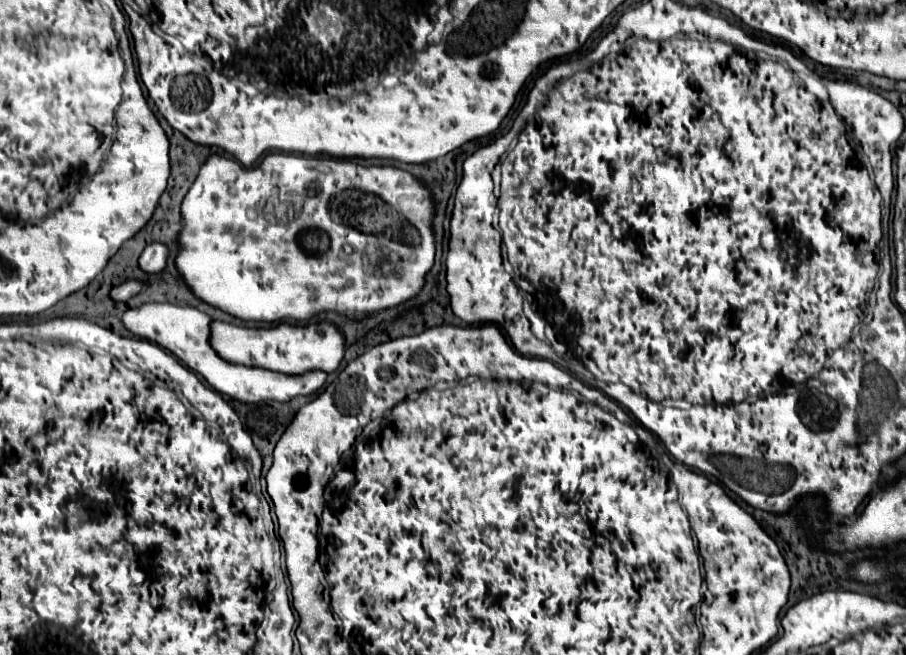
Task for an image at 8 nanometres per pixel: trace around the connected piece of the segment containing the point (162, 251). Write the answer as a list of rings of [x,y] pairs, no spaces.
[[[153,242],[149,244],[143,254],[139,256],[139,268],[147,274],[157,274],[165,268],[165,262],[167,262],[167,246],[159,244],[159,242]]]

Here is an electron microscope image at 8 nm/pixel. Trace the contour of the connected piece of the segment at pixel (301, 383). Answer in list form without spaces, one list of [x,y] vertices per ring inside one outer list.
[[[143,304],[139,308],[129,308],[121,316],[123,326],[139,336],[145,338],[173,356],[177,356],[185,366],[201,374],[211,388],[215,388],[221,394],[231,396],[233,400],[245,402],[245,404],[255,404],[255,402],[265,402],[265,400],[275,400],[275,402],[289,402],[295,396],[309,396],[315,394],[323,382],[325,374],[311,372],[303,376],[287,376],[287,374],[275,374],[271,370],[259,370],[259,368],[247,368],[247,366],[231,366],[217,358],[215,350],[209,346],[209,324],[211,318],[203,312],[199,312],[193,306],[175,306],[175,304]]]

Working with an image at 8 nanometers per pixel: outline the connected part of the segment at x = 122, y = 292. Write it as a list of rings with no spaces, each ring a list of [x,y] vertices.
[[[127,280],[127,282],[119,284],[119,286],[115,286],[115,288],[109,292],[109,296],[111,296],[111,300],[115,300],[115,302],[127,302],[131,296],[139,294],[141,288],[143,288],[141,282],[137,282],[137,280]]]

